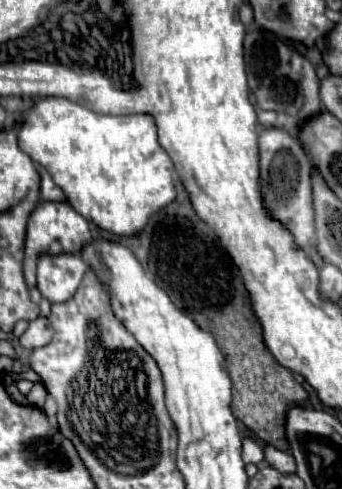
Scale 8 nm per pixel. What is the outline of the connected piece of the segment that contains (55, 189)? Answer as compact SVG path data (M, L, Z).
M37 166L37 172L41 176L41 198L43 200L65 200L63 190L51 180L49 172L43 166Z

